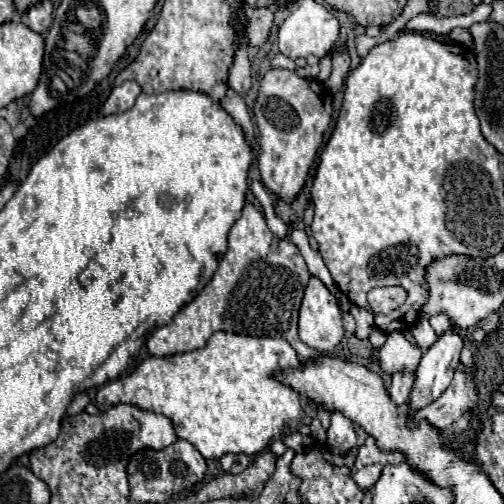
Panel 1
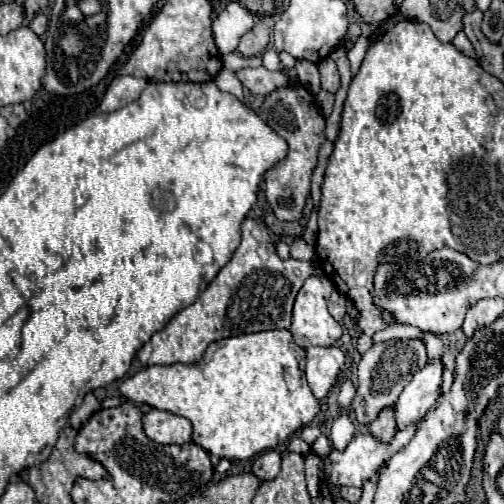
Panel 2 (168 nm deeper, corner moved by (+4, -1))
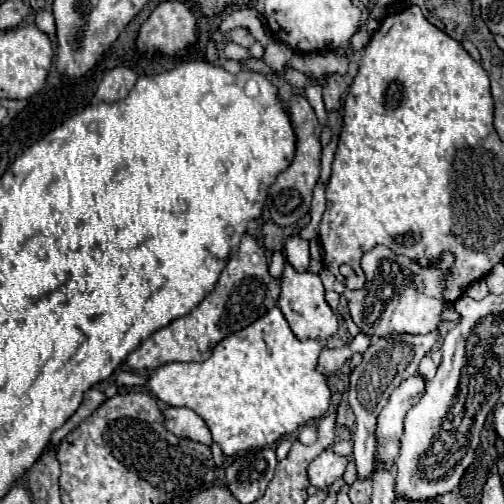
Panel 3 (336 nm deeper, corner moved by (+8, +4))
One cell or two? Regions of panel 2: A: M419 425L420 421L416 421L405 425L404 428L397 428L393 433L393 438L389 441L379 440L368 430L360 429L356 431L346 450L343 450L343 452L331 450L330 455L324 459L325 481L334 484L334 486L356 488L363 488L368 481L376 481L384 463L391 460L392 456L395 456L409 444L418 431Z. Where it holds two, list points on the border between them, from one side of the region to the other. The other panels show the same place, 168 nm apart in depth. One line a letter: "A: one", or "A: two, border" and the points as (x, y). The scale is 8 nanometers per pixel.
A: one

